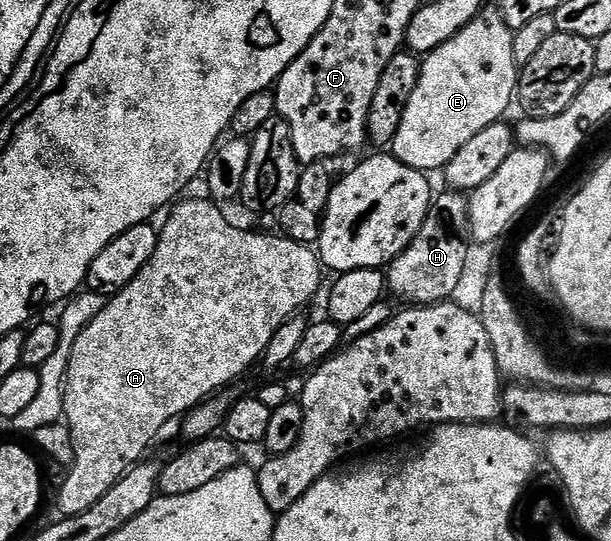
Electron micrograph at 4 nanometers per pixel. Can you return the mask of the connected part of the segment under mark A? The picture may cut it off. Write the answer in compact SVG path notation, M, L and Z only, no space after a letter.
M207 198L187 200L184 204L178 204L176 203L170 209L170 212L172 211L171 221L161 228L157 250L153 254L153 258L149 258L149 262L141 270L141 274L137 274L137 278L133 278L133 282L129 282L129 286L125 286L125 290L110 297L104 303L101 314L97 314L97 318L93 318L93 322L89 322L89 326L85 326L85 330L81 330L81 334L77 334L77 342L73 342L71 361L67 367L67 389L63 391L63 414L65 423L70 426L73 434L75 461L68 470L69 479L66 481L66 485L57 491L60 517L80 516L85 510L89 510L89 506L93 506L93 502L101 502L101 498L105 498L105 494L109 494L109 490L114 484L146 457L143 455L146 454L147 447L154 442L155 435L170 420L178 421L180 417L203 403L204 400L222 393L226 389L223 387L233 383L242 372L249 371L254 364L257 364L263 351L269 346L269 338L273 338L273 334L277 334L279 327L289 317L303 310L303 307L319 292L319 283L322 282L325 272L314 247L299 244L287 239L282 234L264 234L259 230L246 232L245 229L230 224L223 217L222 210L219 209L222 207Z

